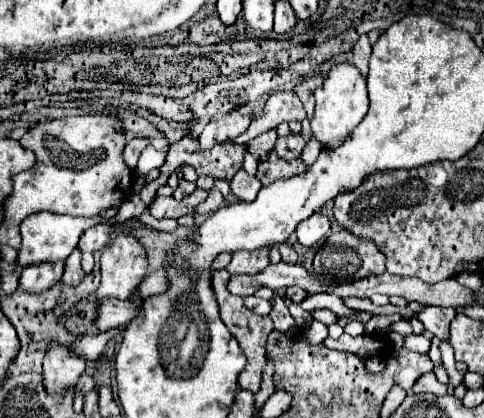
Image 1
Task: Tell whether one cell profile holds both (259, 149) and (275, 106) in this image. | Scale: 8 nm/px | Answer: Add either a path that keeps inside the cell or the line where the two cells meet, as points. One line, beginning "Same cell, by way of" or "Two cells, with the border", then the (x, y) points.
Two cells, with the border (248, 144), (249, 141), (251, 141), (255, 137), (258, 137), (262, 133), (265, 133), (266, 131), (270, 131), (270, 129), (276, 128)

